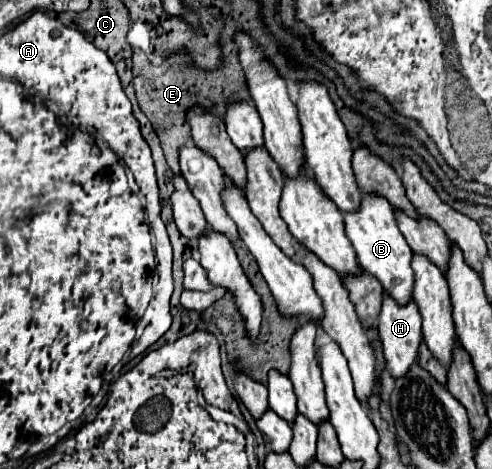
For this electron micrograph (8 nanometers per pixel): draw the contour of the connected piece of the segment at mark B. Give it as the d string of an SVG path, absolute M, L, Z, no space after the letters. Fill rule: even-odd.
M376 194L362 196L360 210L344 214L344 224L346 224L346 236L356 248L364 272L378 278L386 294L390 294L398 304L402 306L408 304L412 300L414 290L414 270L410 266L412 250L406 244L402 232L398 230L398 224L394 222L394 208L390 206L390 202L386 202L386 198L380 198Z

